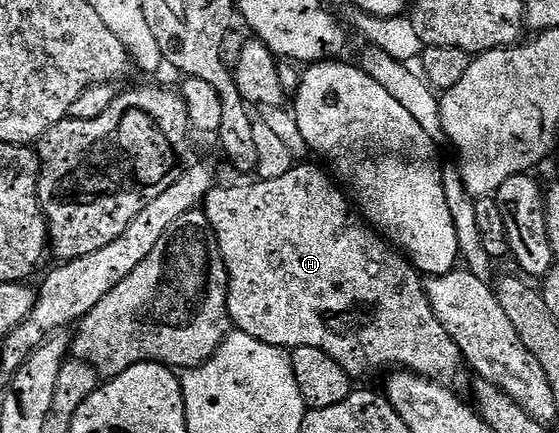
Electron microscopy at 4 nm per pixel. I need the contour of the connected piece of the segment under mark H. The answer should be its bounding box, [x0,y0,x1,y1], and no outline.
[203,164,463,383]

